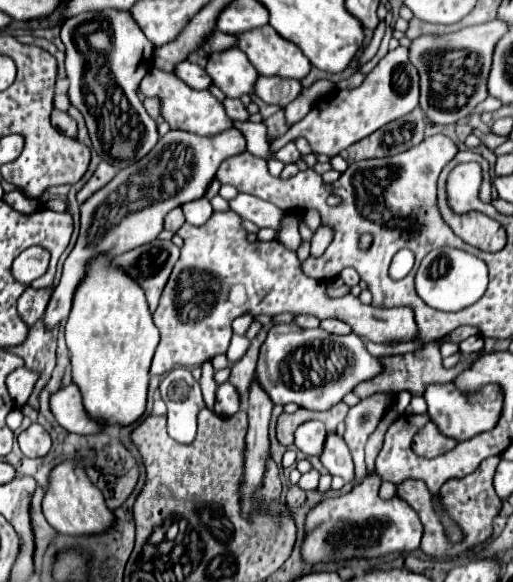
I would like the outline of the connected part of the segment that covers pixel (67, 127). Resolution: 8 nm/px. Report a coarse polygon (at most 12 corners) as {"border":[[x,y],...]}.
{"border":[[55,109],[53,127],[63,135],[77,137],[77,123],[67,113]]}

